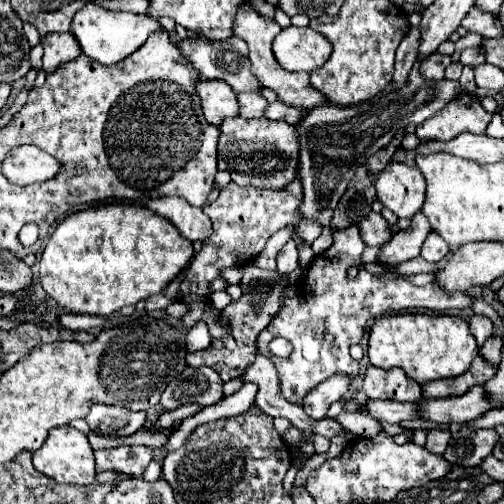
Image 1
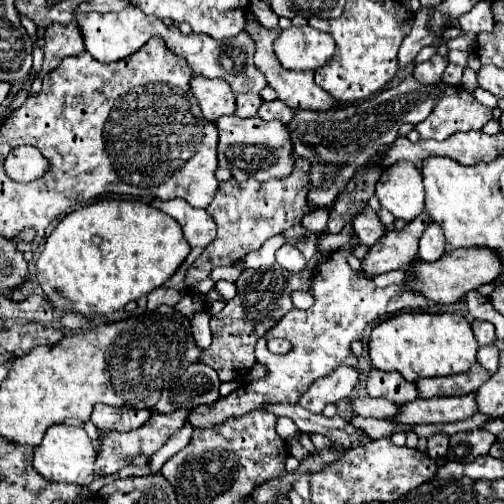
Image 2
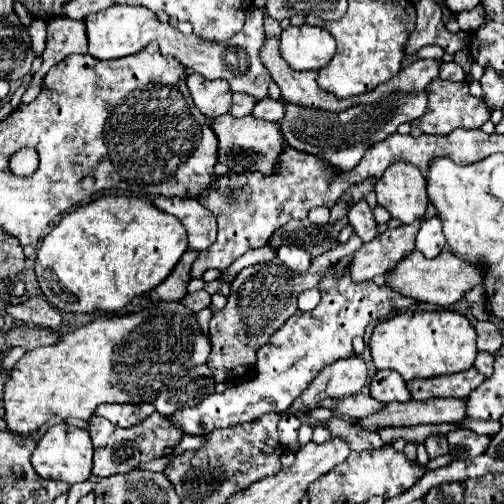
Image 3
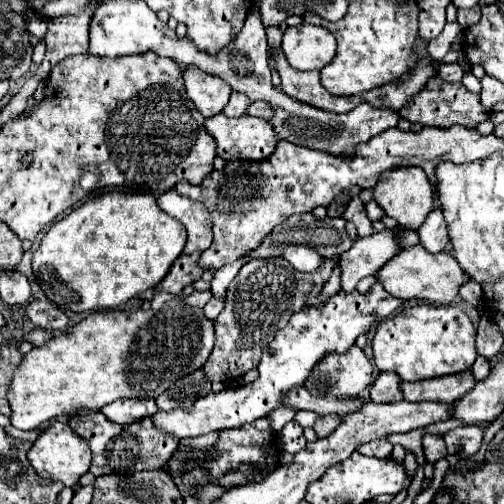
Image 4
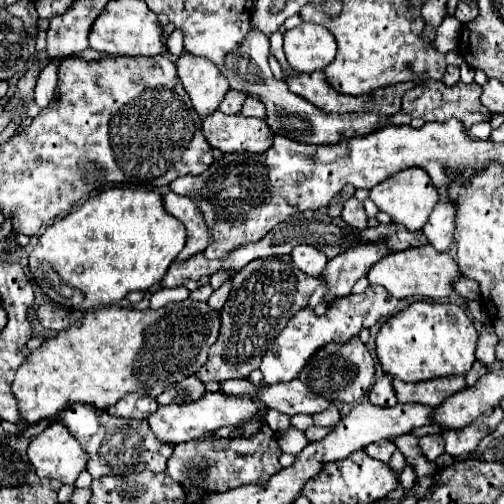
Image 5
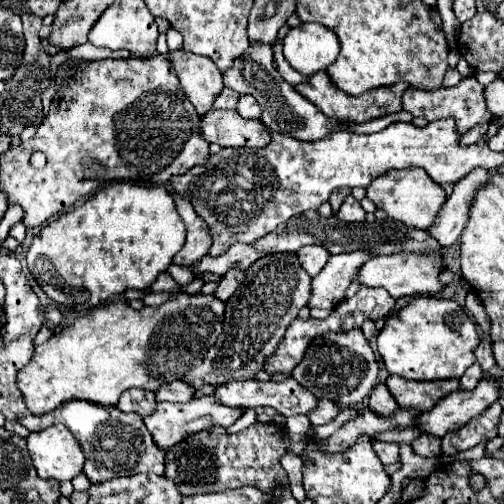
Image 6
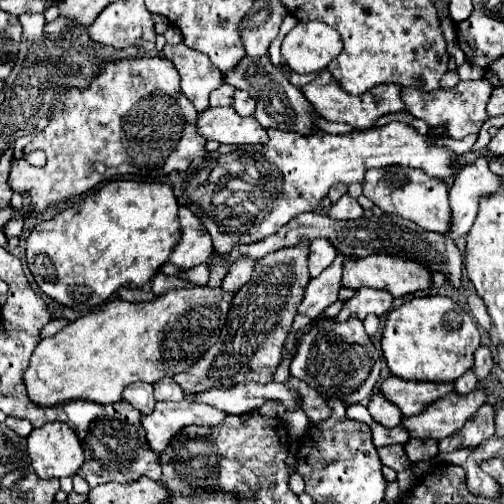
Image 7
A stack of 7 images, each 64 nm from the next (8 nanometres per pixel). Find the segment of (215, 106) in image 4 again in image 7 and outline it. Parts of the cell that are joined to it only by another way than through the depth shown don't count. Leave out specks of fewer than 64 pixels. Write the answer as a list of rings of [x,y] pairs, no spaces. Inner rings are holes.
[[[166,44],[162,54],[174,62],[180,78],[182,92],[194,104],[198,112],[208,108],[208,96],[222,84],[222,72],[210,62],[210,58],[186,44]]]

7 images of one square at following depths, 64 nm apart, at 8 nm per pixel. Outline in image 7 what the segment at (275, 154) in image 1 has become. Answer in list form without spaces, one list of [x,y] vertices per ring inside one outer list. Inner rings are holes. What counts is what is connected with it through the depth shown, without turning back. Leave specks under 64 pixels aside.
[[[232,106],[208,108],[200,112],[196,122],[198,134],[206,140],[216,140],[220,144],[264,144],[268,142],[266,130],[256,122],[256,118],[242,118]]]

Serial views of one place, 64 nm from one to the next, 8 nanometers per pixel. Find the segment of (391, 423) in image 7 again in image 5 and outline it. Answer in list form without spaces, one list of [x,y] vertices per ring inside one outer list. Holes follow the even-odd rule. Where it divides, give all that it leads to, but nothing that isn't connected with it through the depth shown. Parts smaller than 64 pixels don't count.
[[[382,376],[376,380],[376,384],[372,386],[370,394],[368,394],[368,400],[370,404],[376,404],[376,406],[382,406],[382,408],[392,408],[398,404],[396,400],[396,394],[392,392],[392,384],[390,384],[392,376]]]

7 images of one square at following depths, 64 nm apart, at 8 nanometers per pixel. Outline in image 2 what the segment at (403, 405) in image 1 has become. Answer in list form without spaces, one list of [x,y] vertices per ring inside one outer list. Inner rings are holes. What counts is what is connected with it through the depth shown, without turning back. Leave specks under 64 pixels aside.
[[[356,398],[350,402],[350,410],[354,416],[362,416],[362,418],[378,418],[378,420],[392,420],[392,416],[398,412],[398,406],[388,402],[388,400],[380,400],[380,398]]]

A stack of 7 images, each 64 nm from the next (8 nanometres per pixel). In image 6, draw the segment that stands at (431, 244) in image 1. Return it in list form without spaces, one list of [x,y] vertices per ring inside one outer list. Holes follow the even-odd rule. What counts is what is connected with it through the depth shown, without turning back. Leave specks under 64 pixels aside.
[[[474,168],[472,172],[468,172],[464,178],[460,178],[454,184],[452,194],[448,196],[444,208],[440,210],[438,222],[428,230],[442,246],[452,246],[460,238],[470,218],[472,200],[478,188],[484,188],[484,184],[488,182],[490,182],[488,170]]]

